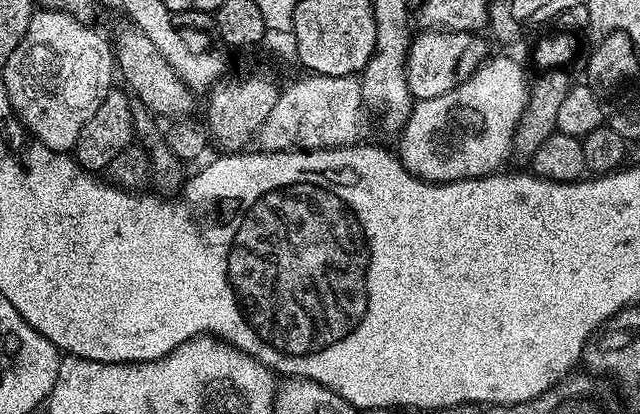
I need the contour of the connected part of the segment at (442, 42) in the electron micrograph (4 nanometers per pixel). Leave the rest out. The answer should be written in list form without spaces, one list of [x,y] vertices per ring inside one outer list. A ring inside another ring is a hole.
[[[428,29],[411,40],[406,57],[408,91],[417,100],[433,99],[464,83],[486,61],[488,52],[477,32],[461,33],[451,29]]]

